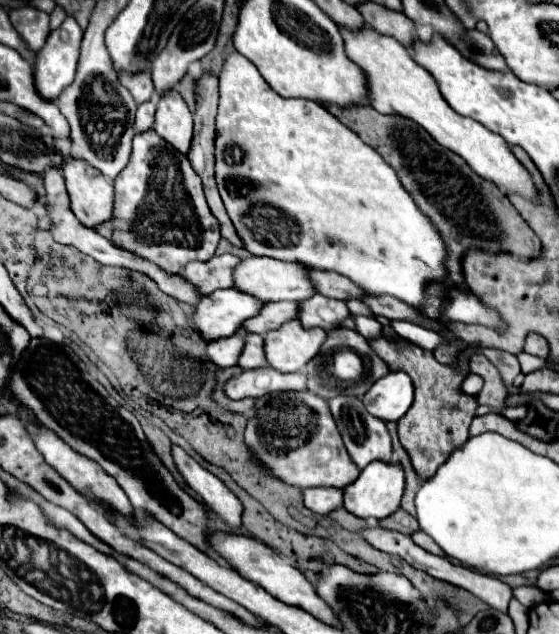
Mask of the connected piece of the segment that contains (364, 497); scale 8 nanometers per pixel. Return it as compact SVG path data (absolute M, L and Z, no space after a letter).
M373 461L369 463L361 475L357 477L355 483L345 487L345 499L343 499L343 507L347 511L351 511L357 517L375 517L375 519L383 519L391 513L395 513L401 505L401 497L405 491L405 473L401 463L381 463L381 461Z

